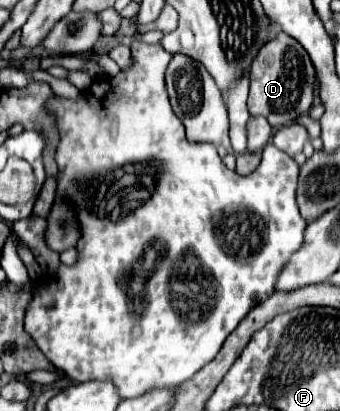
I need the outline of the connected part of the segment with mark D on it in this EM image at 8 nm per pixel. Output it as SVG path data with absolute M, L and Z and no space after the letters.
M280 32L258 52L250 68L248 110L252 116L264 116L274 130L296 122L298 116L308 114L314 100L316 70L308 52L288 34Z

